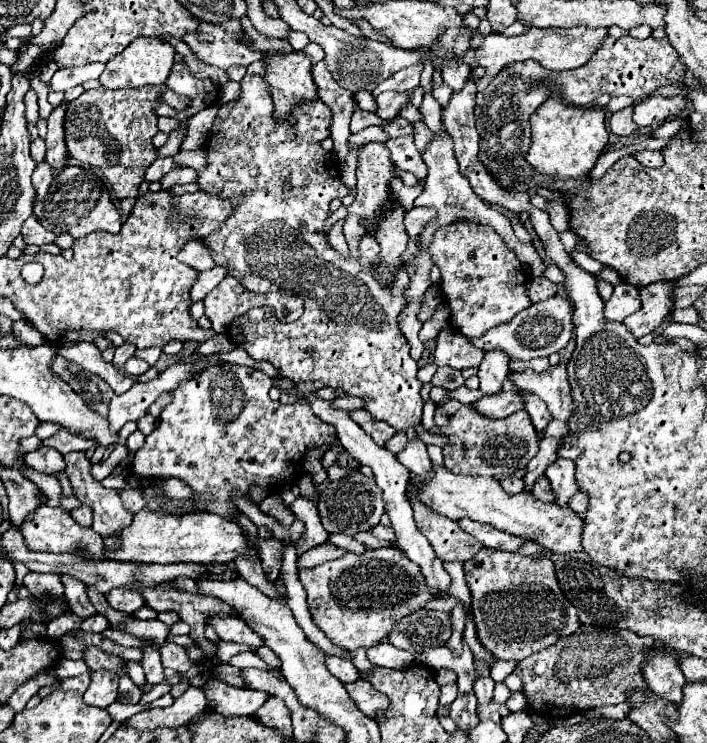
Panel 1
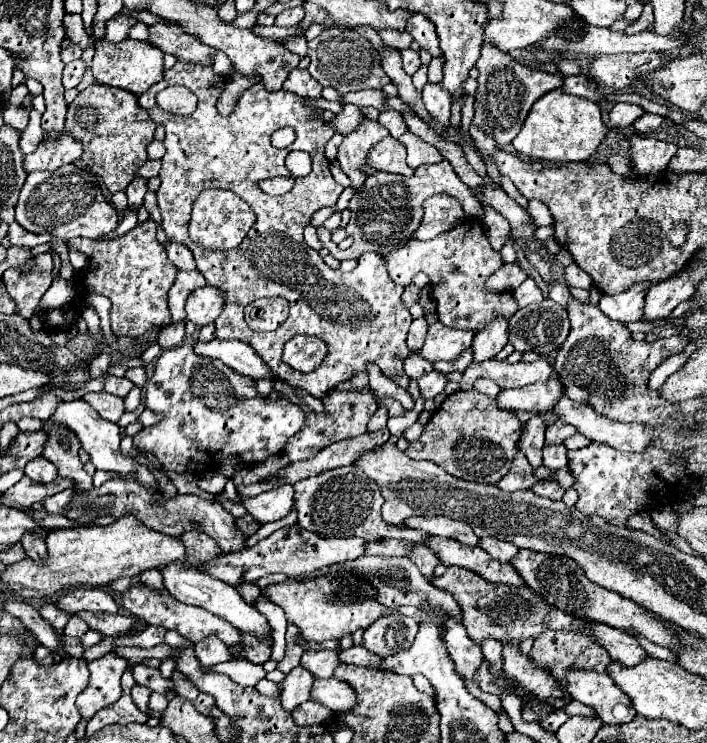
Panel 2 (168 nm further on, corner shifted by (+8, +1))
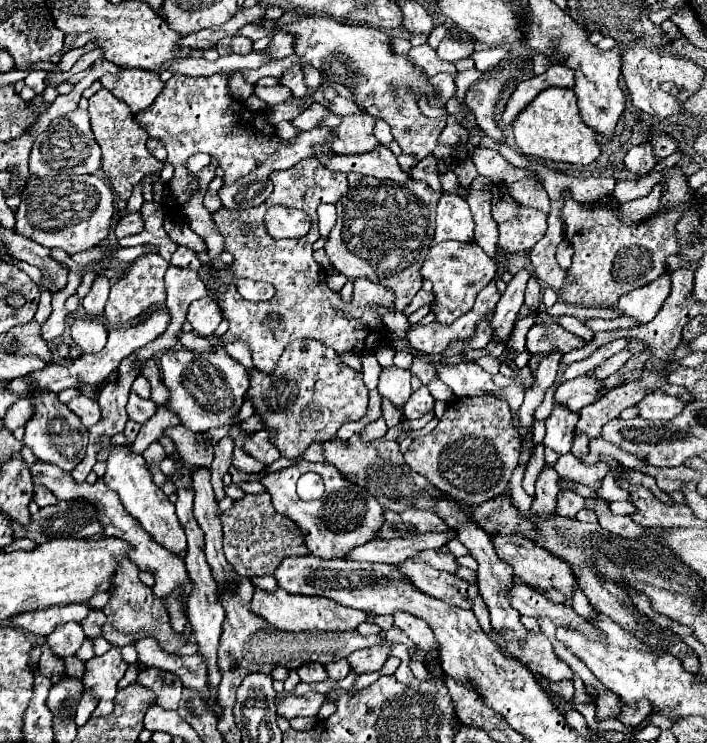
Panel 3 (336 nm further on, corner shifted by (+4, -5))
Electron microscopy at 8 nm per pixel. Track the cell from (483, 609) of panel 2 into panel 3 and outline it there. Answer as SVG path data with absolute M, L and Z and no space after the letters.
M405 560L397 566L399 566L399 570L403 570L407 574L407 578L411 578L411 582L419 590L423 590L425 594L439 598L447 604L471 608L475 598L481 598L479 588L475 584L465 582L465 580L457 578L455 574L441 572L431 566L423 566L423 562L411 562L411 560Z

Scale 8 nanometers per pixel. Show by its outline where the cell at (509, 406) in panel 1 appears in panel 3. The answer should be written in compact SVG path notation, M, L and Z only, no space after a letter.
M577 376L573 380L561 382L555 390L553 404L565 406L571 412L579 412L583 406L599 398L599 380L595 376Z

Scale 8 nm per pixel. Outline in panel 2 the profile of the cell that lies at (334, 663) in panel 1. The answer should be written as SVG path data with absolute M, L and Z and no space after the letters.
M307 650L301 656L301 666L307 668L315 678L331 678L339 666L337 650Z

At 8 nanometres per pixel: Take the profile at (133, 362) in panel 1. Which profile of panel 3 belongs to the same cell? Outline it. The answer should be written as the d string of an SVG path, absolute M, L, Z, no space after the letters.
M137 376L135 382L133 382L133 386L131 386L131 390L133 390L137 396L141 396L141 398L149 398L149 394L151 394L151 384L149 384L147 378Z

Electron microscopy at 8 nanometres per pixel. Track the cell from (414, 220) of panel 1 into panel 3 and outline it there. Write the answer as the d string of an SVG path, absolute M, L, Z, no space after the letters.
M445 194L439 198L437 204L437 218L435 218L435 238L433 242L439 244L443 240L459 240L471 242L473 240L473 216L469 204L459 194Z

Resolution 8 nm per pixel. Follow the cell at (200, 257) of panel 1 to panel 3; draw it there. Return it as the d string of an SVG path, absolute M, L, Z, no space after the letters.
M181 246L181 248L173 254L171 264L173 264L173 266L179 266L179 268L189 268L189 270L199 270L199 266L201 266L201 262L197 260L195 252L189 250L189 248L185 248L185 246Z

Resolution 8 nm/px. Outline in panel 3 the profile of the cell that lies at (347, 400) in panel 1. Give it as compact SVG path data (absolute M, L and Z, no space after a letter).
M491 394L475 398L457 398L447 406L439 424L427 436L415 438L411 442L403 458L415 472L423 474L431 484L439 486L439 490L451 494L453 498L459 498L459 502L483 502L485 498L493 498L495 494L503 494L507 490L511 474L519 464L521 436L511 420L511 408L501 398L493 398Z

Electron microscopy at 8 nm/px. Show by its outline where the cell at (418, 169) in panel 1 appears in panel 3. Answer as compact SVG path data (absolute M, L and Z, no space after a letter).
M377 146L373 152L357 154L357 156L325 156L323 150L317 150L315 154L325 166L339 172L359 172L365 176L375 176L379 180L393 180L393 182L407 182L411 176L401 170L397 156L387 146Z

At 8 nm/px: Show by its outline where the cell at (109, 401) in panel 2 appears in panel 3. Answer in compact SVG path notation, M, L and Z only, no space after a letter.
M79 396L79 398L71 400L67 406L81 418L81 422L83 422L85 428L91 428L91 426L95 426L101 420L99 404L97 404L97 400L93 400L89 396L85 396L85 398Z

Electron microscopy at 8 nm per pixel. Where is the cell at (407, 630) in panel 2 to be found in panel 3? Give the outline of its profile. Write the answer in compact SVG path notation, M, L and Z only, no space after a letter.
M383 640L383 644L379 644L379 646L371 646L371 648L363 648L363 650L353 652L347 660L351 662L351 668L357 674L375 672L375 670L381 670L381 666L387 662L391 650L393 650L393 646L389 646L387 640Z

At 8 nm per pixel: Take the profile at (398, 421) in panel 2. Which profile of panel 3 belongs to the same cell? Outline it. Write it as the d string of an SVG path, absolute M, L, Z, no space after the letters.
M397 366L391 368L383 368L381 378L379 378L379 394L383 398L389 398L391 402L395 402L397 410L401 412L401 422L407 422L405 414L403 414L403 404L407 402L407 398L411 396L411 372L409 370L401 370Z

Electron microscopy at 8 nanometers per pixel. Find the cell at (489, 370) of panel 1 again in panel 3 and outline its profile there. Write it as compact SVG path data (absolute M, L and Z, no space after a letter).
M521 270L513 276L513 280L507 284L499 304L495 306L493 318L491 318L491 328L493 328L493 340L495 342L505 342L515 326L515 318L519 314L519 308L523 306L523 294L525 294L525 284L529 280L529 272Z

